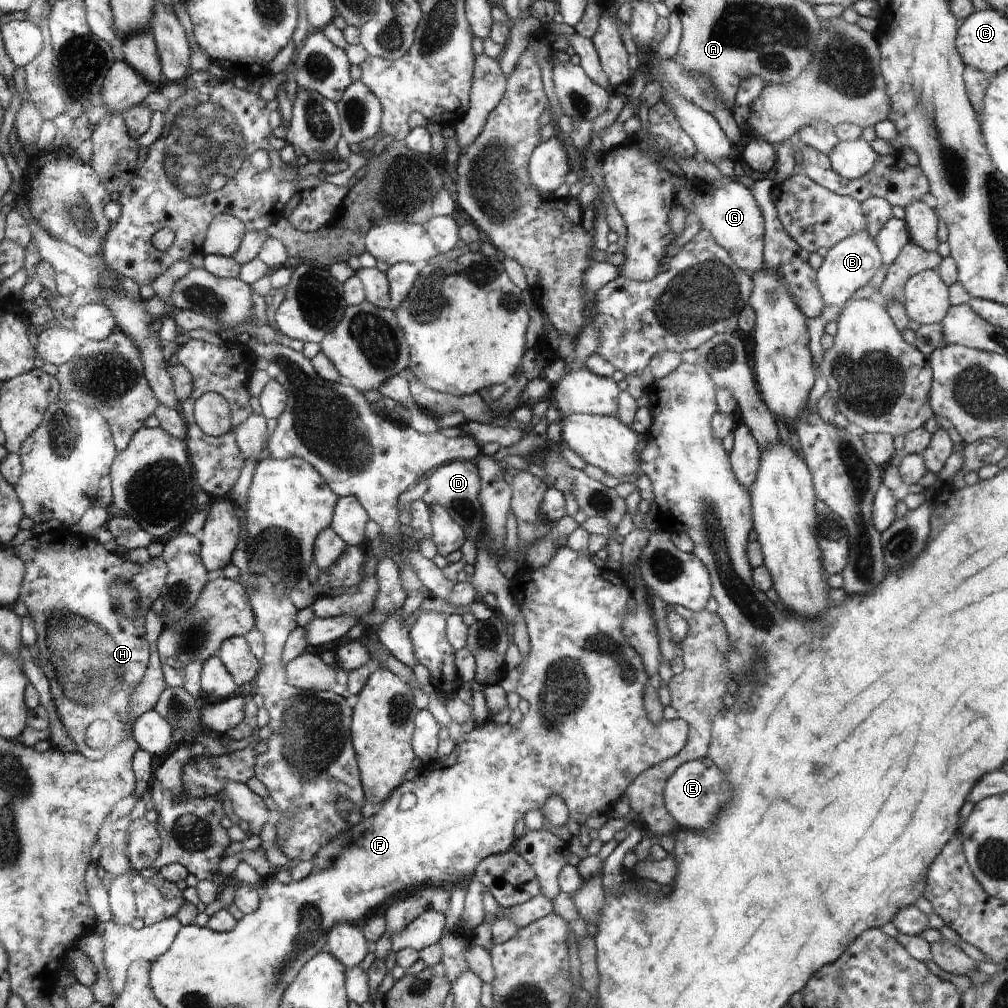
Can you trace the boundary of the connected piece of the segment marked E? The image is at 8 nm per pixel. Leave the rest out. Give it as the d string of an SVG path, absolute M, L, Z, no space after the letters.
M706 756L702 760L685 762L670 775L664 788L664 806L680 828L708 830L712 820L716 820L720 806L726 802L726 794L728 794L726 776Z

